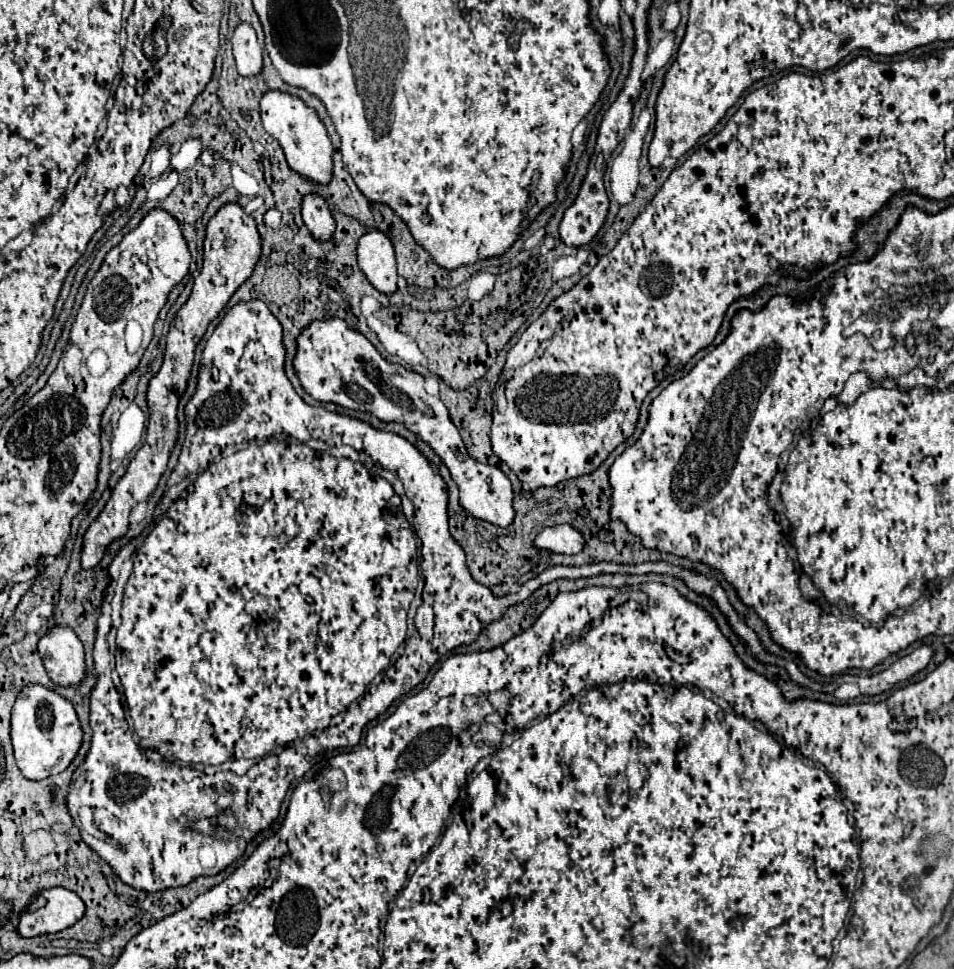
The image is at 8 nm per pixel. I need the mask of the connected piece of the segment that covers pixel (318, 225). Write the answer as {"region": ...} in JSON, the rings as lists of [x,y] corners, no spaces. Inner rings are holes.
{"region":[[[308,194],[308,198],[304,198],[302,218],[304,218],[306,228],[314,236],[314,240],[326,242],[326,240],[330,240],[334,236],[336,222],[334,222],[334,218],[332,218],[332,214],[328,210],[328,204],[320,196]]]}

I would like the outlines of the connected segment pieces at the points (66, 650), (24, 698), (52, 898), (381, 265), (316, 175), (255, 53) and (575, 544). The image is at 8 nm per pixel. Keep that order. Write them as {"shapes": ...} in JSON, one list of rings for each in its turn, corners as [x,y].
{"shapes":[[[[52,626],[38,642],[46,672],[58,686],[76,686],[86,676],[84,648],[74,630],[68,626]]],[[[24,686],[12,710],[12,744],[20,772],[28,780],[44,780],[64,772],[82,746],[82,728],[74,706],[60,694],[40,686]]],[[[48,888],[32,898],[32,906],[22,912],[18,930],[26,938],[52,934],[76,924],[86,912],[80,896],[66,888]]],[[[368,230],[360,238],[358,266],[378,292],[394,294],[398,290],[392,242],[388,242],[388,238],[378,230]]],[[[270,90],[260,100],[260,112],[262,112],[262,124],[264,128],[278,140],[278,144],[284,150],[288,166],[304,176],[310,182],[318,184],[330,184],[332,180],[332,142],[328,138],[328,132],[324,124],[318,120],[316,112],[308,108],[298,96],[284,94],[280,90]]],[[[240,24],[232,36],[232,50],[236,68],[242,76],[256,76],[262,72],[262,48],[250,24]]],[[[560,524],[554,528],[544,528],[536,538],[536,546],[558,554],[578,554],[584,548],[584,538],[576,528]]]]}

